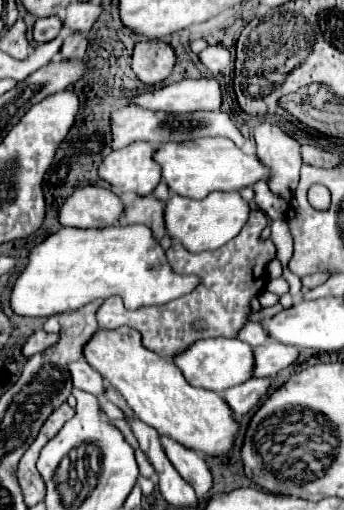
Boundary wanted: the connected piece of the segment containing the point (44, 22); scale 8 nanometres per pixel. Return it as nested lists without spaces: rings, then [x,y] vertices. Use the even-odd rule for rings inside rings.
[[[49,16],[49,18],[39,18],[35,22],[35,28],[33,28],[33,38],[35,42],[49,42],[53,40],[55,36],[59,36],[59,32],[63,30],[63,20],[59,16]]]

